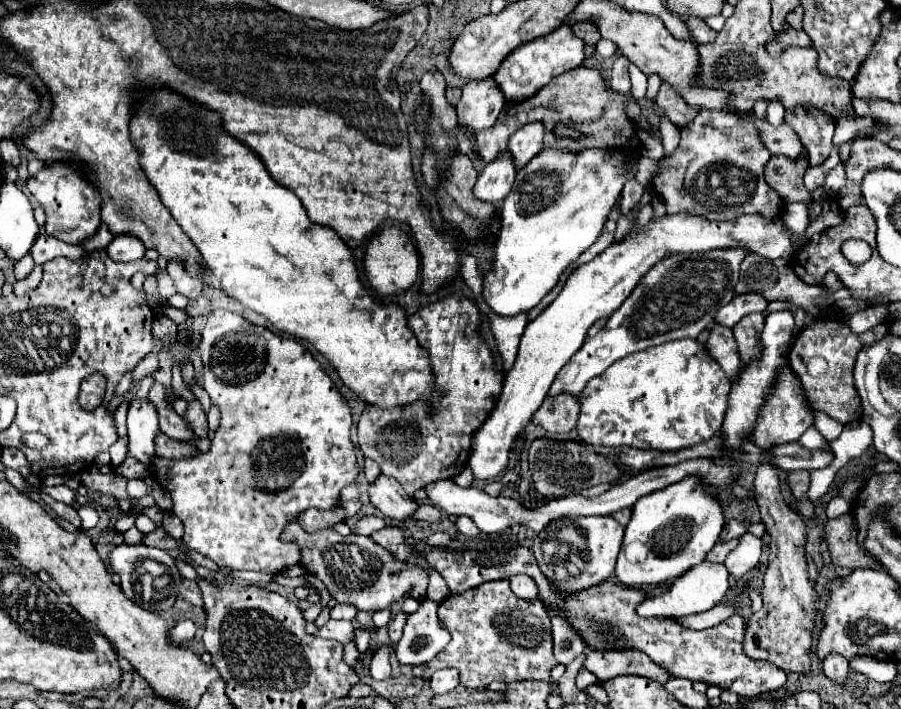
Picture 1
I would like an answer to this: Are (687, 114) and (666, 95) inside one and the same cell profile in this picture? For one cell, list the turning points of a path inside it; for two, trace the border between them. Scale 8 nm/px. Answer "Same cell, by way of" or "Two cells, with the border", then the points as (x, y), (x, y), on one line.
Same cell, by way of (673, 105)

